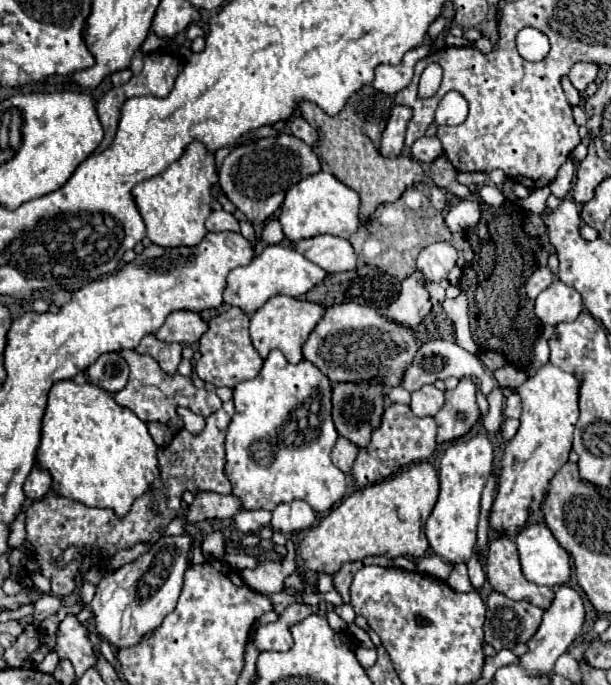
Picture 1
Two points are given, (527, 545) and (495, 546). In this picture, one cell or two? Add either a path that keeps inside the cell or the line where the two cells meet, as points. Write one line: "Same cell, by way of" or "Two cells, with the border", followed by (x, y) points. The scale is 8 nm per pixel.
Two cells, with the border (514, 539), (514, 542), (516, 543), (519, 552), (521, 569), (524, 573), (524, 576), (534, 584), (550, 586), (550, 588), (555, 589)

